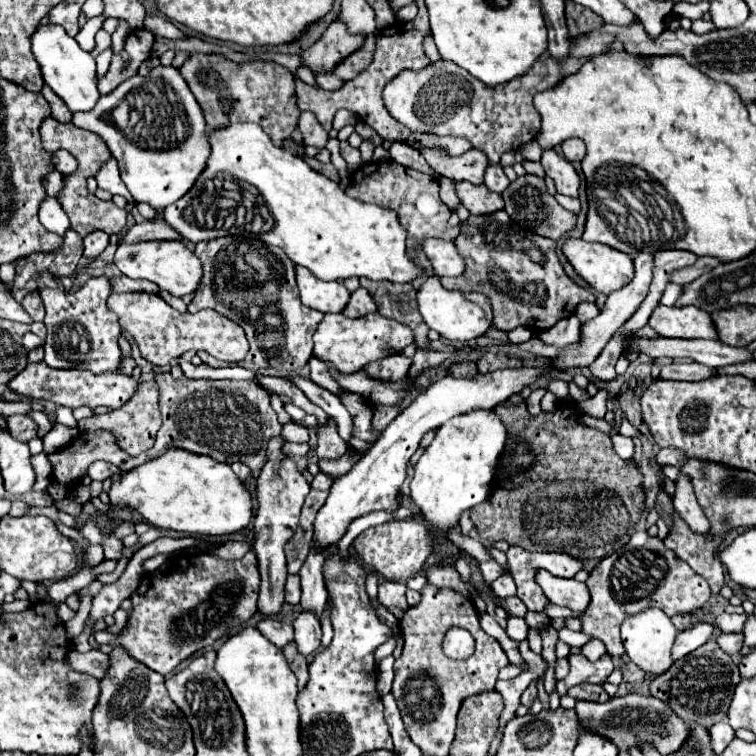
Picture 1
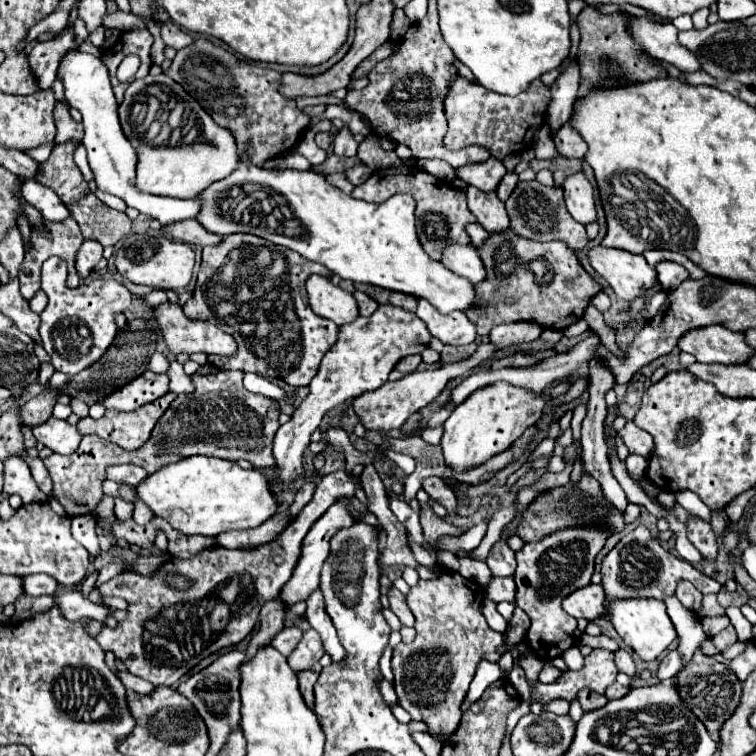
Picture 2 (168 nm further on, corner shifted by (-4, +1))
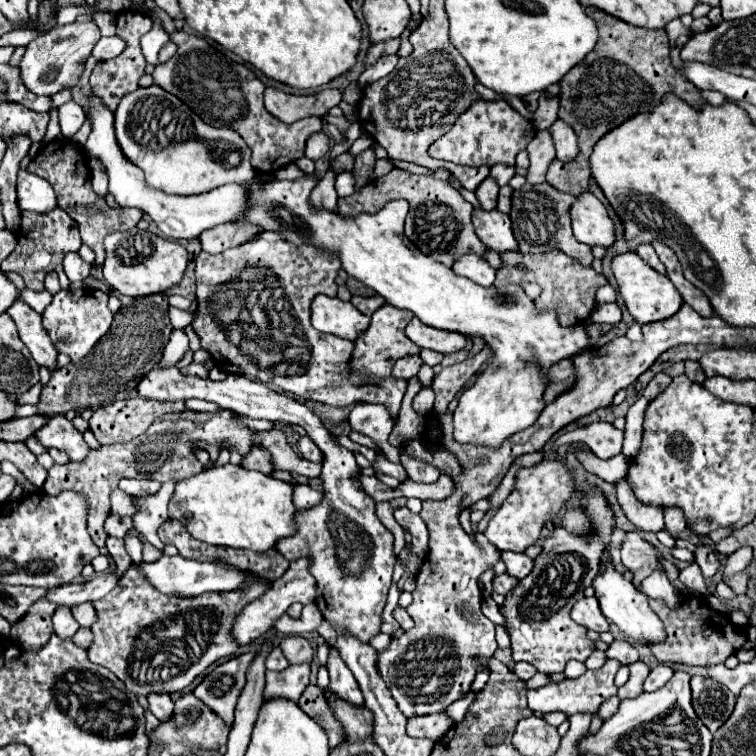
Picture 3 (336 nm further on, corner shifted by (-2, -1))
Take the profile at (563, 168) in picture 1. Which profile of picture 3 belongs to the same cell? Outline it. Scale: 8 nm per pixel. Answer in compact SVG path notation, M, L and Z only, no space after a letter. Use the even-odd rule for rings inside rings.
M590 192L584 196L578 196L576 204L570 208L572 216L572 228L578 242L594 248L604 246L610 248L616 240L614 234L614 222L610 220L606 206Z

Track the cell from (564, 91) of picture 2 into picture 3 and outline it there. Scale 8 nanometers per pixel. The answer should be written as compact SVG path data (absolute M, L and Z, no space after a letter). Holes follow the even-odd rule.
M548 130L536 132L534 140L528 144L526 150L528 150L528 156L530 156L530 166L526 170L526 180L530 184L542 184L552 160L556 158L550 132Z

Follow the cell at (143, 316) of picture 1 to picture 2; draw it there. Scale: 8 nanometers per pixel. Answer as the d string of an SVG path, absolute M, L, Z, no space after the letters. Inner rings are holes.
M164 302L164 304L156 306L156 308L152 308L152 316L154 316L156 324L158 324L160 334L164 336L164 342L166 342L170 354L174 354L174 356L178 356L180 352L186 352L186 354L204 352L204 354L232 356L238 350L238 344L236 344L236 340L234 340L232 334L224 332L218 324L214 326L208 320L192 320L192 318L188 318L178 304Z

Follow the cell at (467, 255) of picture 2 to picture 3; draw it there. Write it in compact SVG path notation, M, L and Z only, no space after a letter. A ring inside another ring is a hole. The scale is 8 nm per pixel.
M460 256L452 270L458 274L458 276L466 276L470 278L472 282L480 284L480 286L492 286L494 284L494 278L496 278L496 270L480 256Z

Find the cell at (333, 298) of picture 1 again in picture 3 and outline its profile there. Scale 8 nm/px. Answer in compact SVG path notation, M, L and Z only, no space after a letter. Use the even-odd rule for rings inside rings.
M316 296L312 302L312 326L324 334L356 340L370 326L370 316L358 312L350 302L330 296Z

